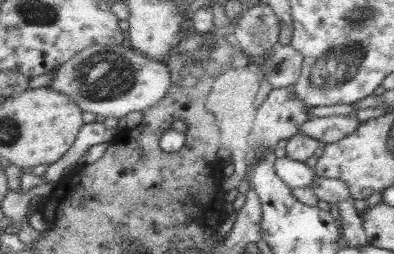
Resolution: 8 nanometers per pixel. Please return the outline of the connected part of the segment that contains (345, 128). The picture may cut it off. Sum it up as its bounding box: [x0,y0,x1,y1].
[297,113,360,144]

